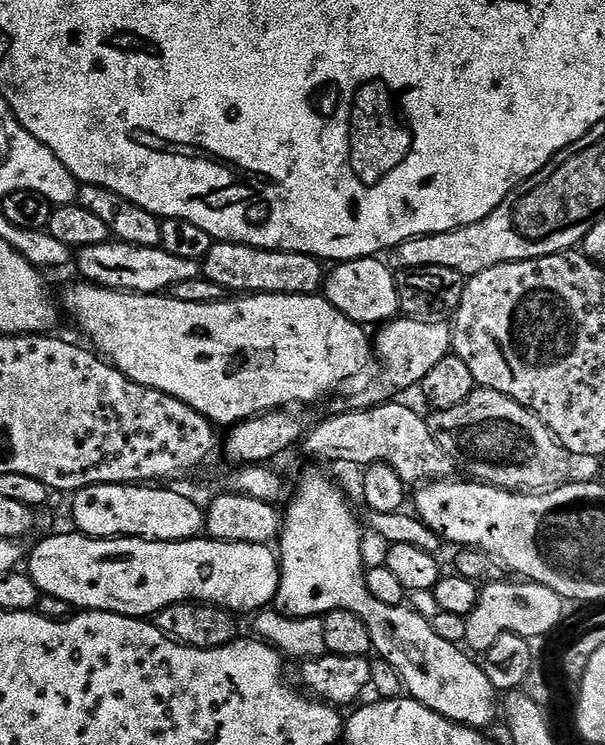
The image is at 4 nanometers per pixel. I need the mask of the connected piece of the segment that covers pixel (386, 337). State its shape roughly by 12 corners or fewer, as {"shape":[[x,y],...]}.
{"shape":[[397,318],[374,336],[384,380],[423,385],[452,352],[440,318]]}

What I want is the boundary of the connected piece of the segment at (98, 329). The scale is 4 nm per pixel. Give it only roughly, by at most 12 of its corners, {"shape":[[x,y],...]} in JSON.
{"shape":[[79,282],[126,378],[213,425],[312,406],[370,360],[323,295],[209,304]]}

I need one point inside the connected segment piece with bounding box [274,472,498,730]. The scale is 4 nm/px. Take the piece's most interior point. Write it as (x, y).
(321, 554)

